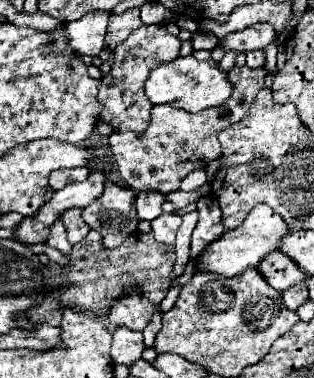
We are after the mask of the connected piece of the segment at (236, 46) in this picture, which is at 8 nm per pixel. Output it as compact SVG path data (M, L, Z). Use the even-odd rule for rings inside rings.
M255 24L253 28L245 28L243 32L231 32L231 36L225 36L219 44L223 46L223 52L253 52L259 48L265 48L275 38L275 30L271 24Z

